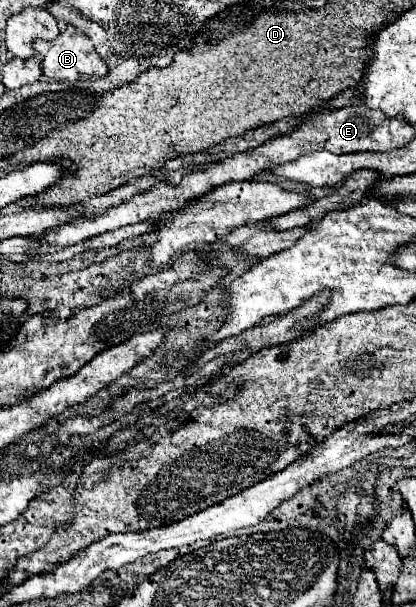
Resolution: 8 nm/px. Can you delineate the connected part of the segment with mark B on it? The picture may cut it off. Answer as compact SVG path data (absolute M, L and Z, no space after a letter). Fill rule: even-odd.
M67 26L67 30L61 32L51 42L37 40L33 48L43 56L43 74L51 80L75 82L81 78L105 78L107 76L107 66L103 58L95 52L93 42L87 36L83 36L83 32L79 32L75 26Z

